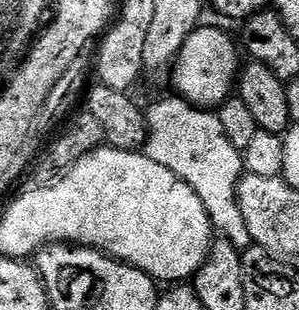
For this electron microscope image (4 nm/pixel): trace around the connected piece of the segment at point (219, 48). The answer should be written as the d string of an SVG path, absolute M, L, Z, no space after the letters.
M199 27L186 36L181 51L172 62L177 96L200 109L213 110L231 96L240 73L238 49L234 41L222 29Z

